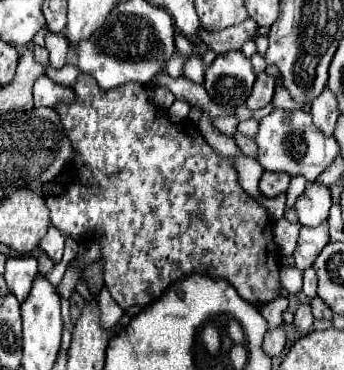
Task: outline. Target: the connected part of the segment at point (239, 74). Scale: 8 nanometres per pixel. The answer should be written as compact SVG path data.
M242 51L216 55L214 63L204 73L204 87L216 105L242 105L254 85L250 59Z

